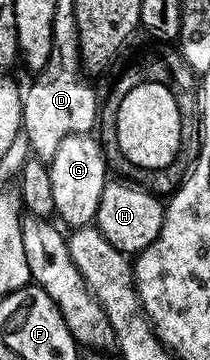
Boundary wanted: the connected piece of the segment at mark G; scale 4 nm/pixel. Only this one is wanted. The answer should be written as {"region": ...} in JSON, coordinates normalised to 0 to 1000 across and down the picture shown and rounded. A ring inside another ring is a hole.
{"region":[[[433,372],[338,375],[276,403],[276,425],[238,447],[238,514],[257,525],[262,594],[286,597],[290,622],[329,619],[329,633],[414,631],[467,592],[467,558],[505,506],[495,489],[495,431]]]}

